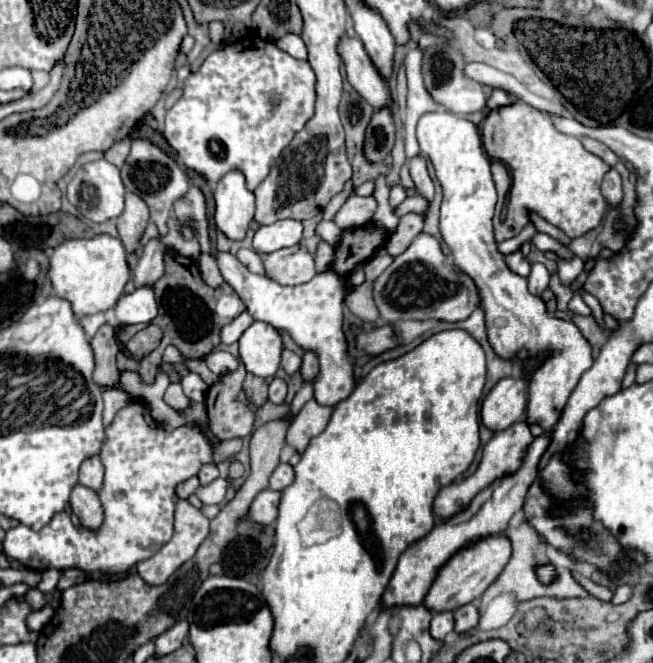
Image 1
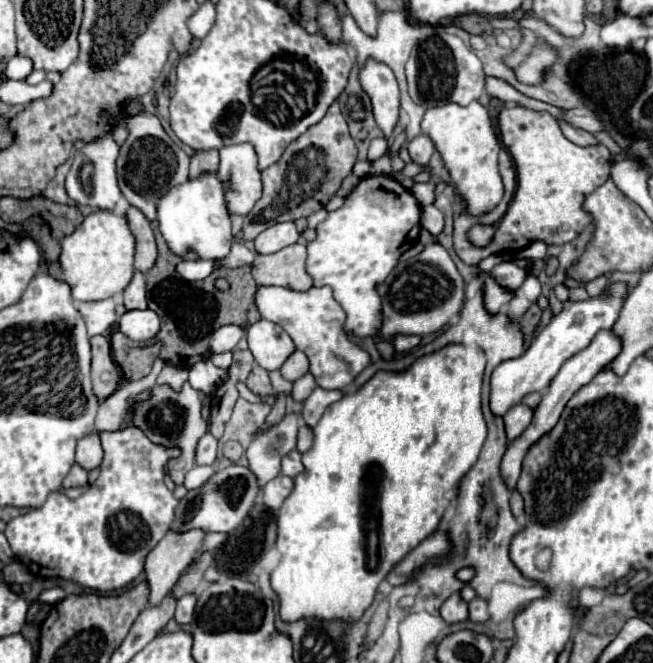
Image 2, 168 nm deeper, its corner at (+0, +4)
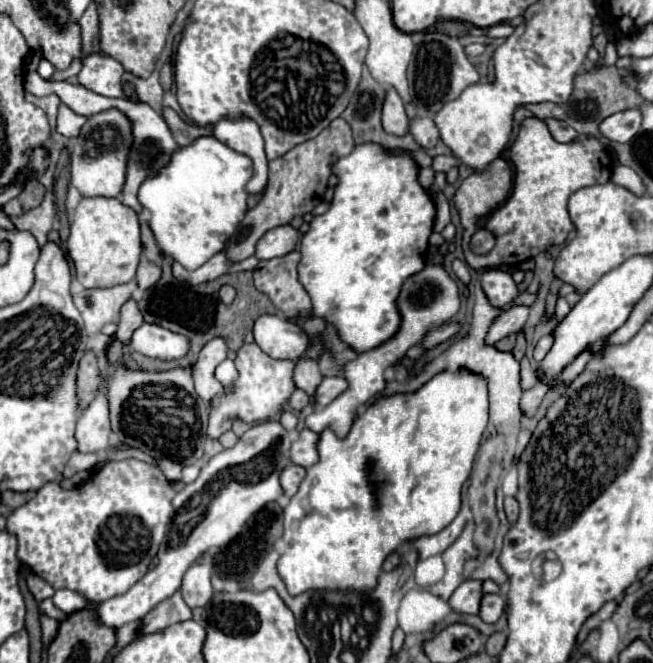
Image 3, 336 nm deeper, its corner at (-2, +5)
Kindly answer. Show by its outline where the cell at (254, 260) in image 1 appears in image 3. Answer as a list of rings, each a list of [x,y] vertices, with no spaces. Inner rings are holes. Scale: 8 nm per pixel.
[[[219,252],[215,254],[211,260],[207,260],[201,268],[189,272],[185,270],[179,262],[173,262],[173,276],[177,280],[183,280],[191,286],[197,286],[197,284],[203,284],[203,282],[209,282],[209,280],[215,280],[219,278],[221,274],[225,274],[229,270],[229,262],[225,262],[225,252]]]

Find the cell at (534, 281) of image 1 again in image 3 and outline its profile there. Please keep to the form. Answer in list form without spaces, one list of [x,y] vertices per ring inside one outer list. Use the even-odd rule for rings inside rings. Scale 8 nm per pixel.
[[[513,306],[511,310],[503,312],[497,322],[491,324],[487,336],[485,336],[485,344],[493,346],[495,342],[499,342],[501,338],[505,338],[507,334],[513,334],[513,332],[519,332],[519,328],[525,324],[527,320],[527,314],[529,314],[529,308],[527,306]]]

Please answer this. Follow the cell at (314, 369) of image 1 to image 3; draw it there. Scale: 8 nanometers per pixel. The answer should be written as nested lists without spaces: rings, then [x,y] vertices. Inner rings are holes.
[[[295,390],[291,400],[289,400],[289,406],[295,410],[295,412],[301,412],[305,406],[309,404],[309,396],[303,392],[303,390]]]

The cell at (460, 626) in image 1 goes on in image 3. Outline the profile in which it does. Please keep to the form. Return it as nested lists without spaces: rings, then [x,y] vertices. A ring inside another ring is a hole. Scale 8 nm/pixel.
[[[485,594],[483,602],[481,602],[479,616],[487,624],[495,624],[503,612],[505,612],[505,598],[499,596],[499,594]]]

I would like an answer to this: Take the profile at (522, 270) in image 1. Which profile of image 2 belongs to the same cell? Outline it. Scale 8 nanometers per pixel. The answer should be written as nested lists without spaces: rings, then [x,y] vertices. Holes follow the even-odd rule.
[[[503,261],[499,263],[497,267],[493,267],[491,275],[495,279],[499,279],[499,283],[503,283],[503,287],[511,287],[511,289],[517,289],[525,277],[527,277],[527,271],[521,269],[515,261]]]

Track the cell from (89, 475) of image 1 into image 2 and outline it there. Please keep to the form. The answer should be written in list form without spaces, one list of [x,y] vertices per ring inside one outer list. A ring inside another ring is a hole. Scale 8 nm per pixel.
[[[99,433],[83,437],[77,443],[77,457],[75,457],[77,465],[81,465],[85,471],[97,469],[103,461],[103,449],[101,449],[101,441],[99,441]]]

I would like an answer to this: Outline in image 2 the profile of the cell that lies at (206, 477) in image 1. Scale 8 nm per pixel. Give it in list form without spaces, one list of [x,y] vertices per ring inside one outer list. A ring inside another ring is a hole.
[[[205,433],[197,443],[197,465],[213,465],[217,459],[217,439]]]

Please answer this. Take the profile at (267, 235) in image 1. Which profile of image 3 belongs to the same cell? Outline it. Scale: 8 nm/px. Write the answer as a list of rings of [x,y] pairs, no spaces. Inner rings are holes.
[[[277,226],[261,236],[261,240],[257,242],[255,256],[259,260],[279,258],[279,256],[293,252],[297,242],[299,242],[299,236],[297,236],[297,230],[293,226]]]

